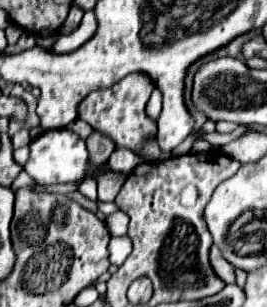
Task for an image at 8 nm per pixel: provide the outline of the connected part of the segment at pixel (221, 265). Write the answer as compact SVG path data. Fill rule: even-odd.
M214 244L210 246L210 266L212 266L214 274L216 274L222 282L226 282L226 284L232 284L232 282L234 282L234 268L222 258L218 246L214 246Z

